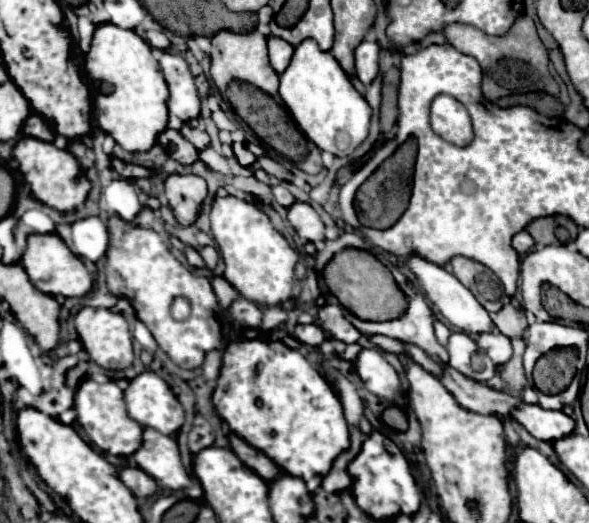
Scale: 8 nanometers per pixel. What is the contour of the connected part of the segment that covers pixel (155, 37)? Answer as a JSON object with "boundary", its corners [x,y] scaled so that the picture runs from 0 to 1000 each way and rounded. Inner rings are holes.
{"boundary":[[[255,57],[255,61],[248,65],[248,76],[251,76],[251,84],[255,84],[255,88],[272,92],[272,96],[282,96],[282,92],[289,88],[289,80],[285,80],[285,73],[282,73],[282,65],[278,65],[278,61]]]}

